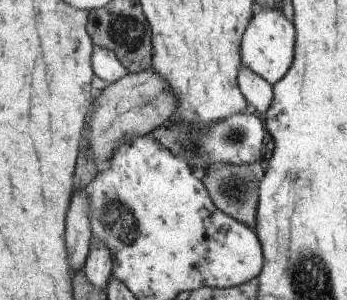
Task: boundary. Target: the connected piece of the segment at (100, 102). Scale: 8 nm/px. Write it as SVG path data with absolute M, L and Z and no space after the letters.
M152 68L141 73L131 73L122 80L108 85L98 92L98 96L94 98L93 106L93 114L89 120L89 132L87 134L86 156L96 159L98 165L102 166L115 154L115 150L119 148L121 142L127 141L133 136L150 135L153 131L168 124L174 118L177 108L179 108L179 98L171 92L167 80L163 76L159 76Z

